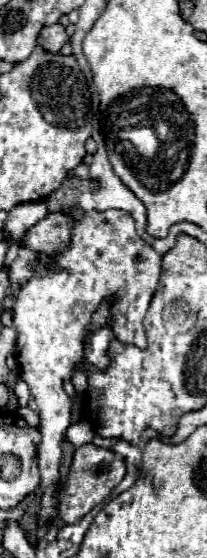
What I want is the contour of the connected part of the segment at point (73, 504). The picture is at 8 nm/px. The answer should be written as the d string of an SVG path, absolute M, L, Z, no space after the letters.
M84 444L84 446L76 448L74 460L70 466L70 474L68 474L68 482L60 496L60 506L58 506L62 520L66 524L80 522L96 504L100 504L112 492L112 488L116 484L122 482L124 474L126 474L126 464L112 450L104 450L94 444Z

